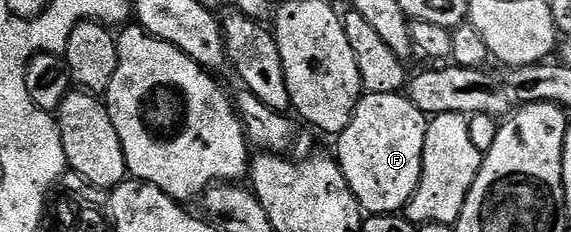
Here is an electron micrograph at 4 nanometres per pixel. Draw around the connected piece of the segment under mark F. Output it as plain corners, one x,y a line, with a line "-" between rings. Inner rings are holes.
403,93
378,94
369,97
356,123
343,135
344,159
354,180
354,188
358,188
362,200
373,215
399,215
416,195
422,176
422,156
426,148
429,121
429,115
423,114

